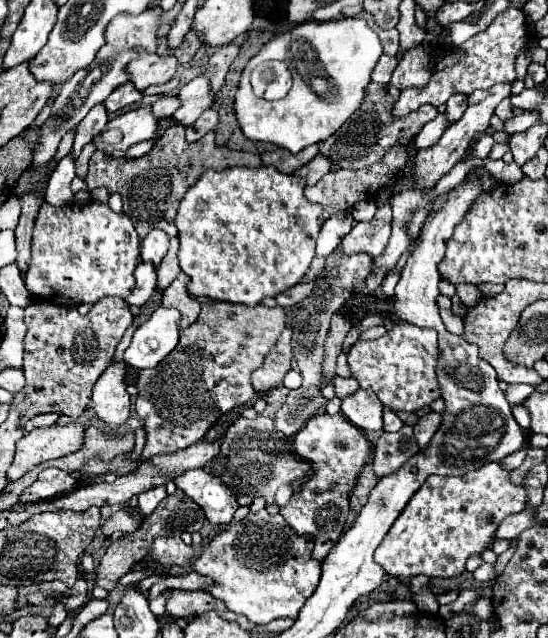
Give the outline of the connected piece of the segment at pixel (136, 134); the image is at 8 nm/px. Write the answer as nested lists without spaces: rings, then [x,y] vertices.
[[[140,105],[134,111],[126,111],[106,125],[108,129],[122,129],[124,137],[122,141],[114,147],[118,151],[126,151],[136,143],[148,141],[156,137],[156,127],[158,127],[158,117],[152,113],[150,105]]]

